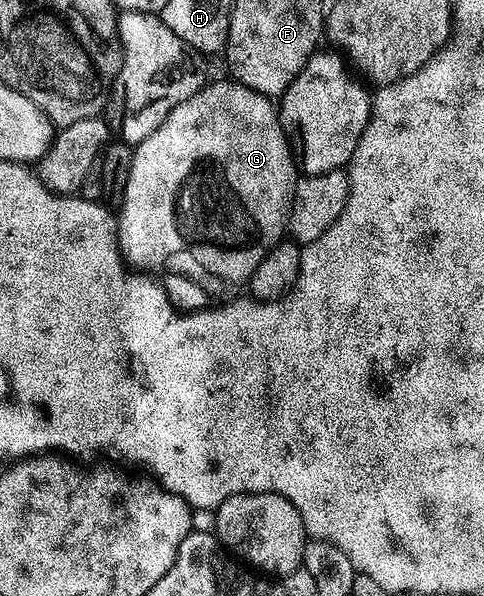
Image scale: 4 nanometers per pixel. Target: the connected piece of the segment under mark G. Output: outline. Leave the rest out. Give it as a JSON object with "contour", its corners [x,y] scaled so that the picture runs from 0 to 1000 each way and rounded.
{"contour":[[[434,136],[417,151],[403,154],[403,161],[364,178],[345,195],[345,201],[337,201],[337,208],[329,208],[329,215],[320,215],[320,221],[304,228],[304,235],[281,240],[258,326],[246,336],[250,359],[246,352],[240,361],[242,413],[250,418],[258,446],[283,456],[298,456],[331,473],[360,513],[376,523],[419,520],[438,515],[450,503],[479,503],[512,482],[527,450],[535,450],[535,436],[543,436],[543,430],[552,430],[552,423],[560,423],[560,416],[591,398],[610,309],[618,297],[614,267],[605,262],[597,233],[589,230],[581,193],[566,166],[510,148],[500,138],[471,136]]]}

